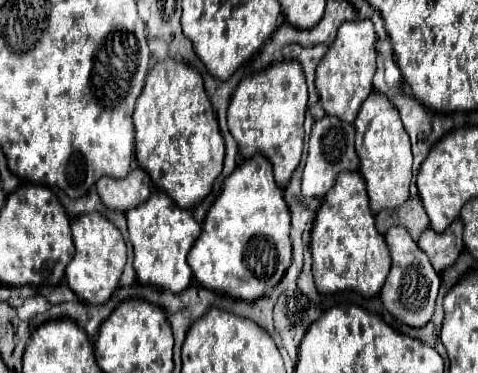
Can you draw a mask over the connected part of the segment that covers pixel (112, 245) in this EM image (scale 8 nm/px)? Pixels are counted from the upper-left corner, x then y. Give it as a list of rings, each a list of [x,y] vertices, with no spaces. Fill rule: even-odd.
[[[97,212],[83,214],[71,222],[73,240],[75,240],[75,256],[67,266],[67,284],[77,294],[79,300],[87,304],[105,304],[111,294],[119,288],[121,272],[127,258],[127,246],[121,232]]]

